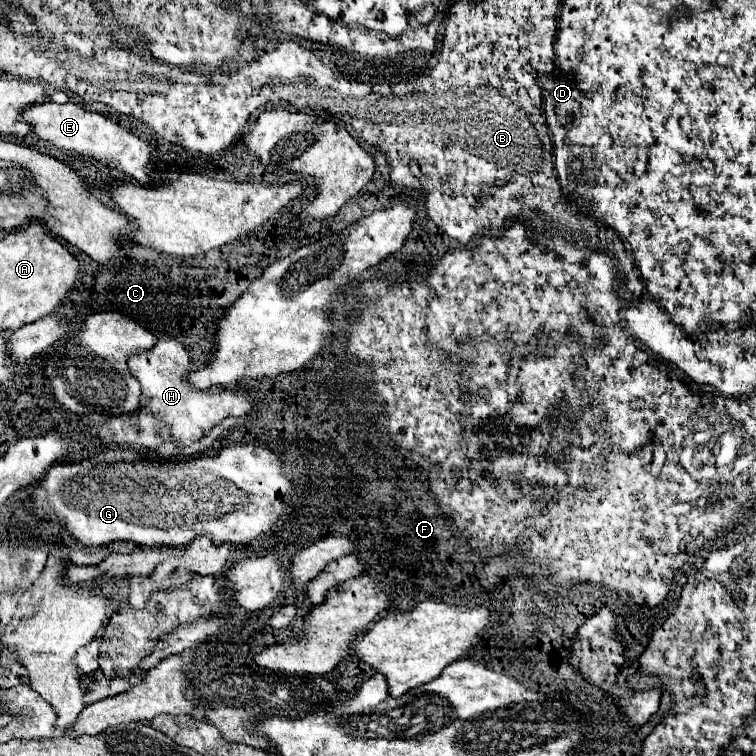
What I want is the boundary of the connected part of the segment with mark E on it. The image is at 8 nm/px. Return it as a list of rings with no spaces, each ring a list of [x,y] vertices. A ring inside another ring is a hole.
[[[46,100],[42,104],[26,108],[22,112],[22,118],[34,126],[36,136],[52,142],[58,148],[74,150],[82,156],[94,158],[94,160],[108,164],[108,166],[114,166],[114,168],[130,174],[132,178],[136,178],[142,184],[152,184],[152,180],[154,180],[152,170],[148,168],[148,164],[152,160],[150,144],[146,140],[142,140],[140,136],[124,130],[120,124],[104,118],[98,112],[88,112],[80,106],[56,104],[52,100]]]

